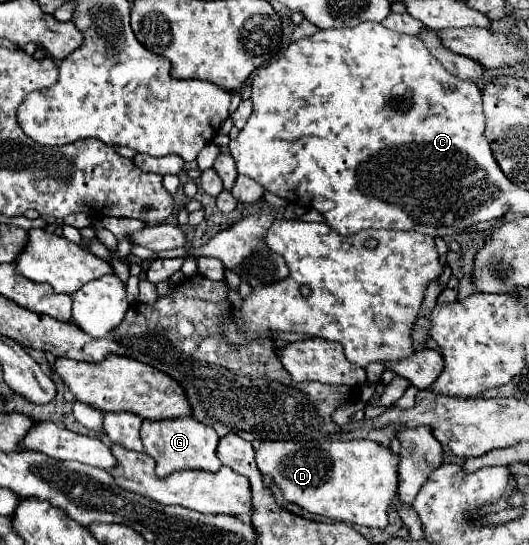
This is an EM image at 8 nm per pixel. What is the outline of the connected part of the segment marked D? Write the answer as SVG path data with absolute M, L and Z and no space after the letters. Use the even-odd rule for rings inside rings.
M262 441L256 449L256 465L264 481L276 485L288 503L296 503L308 513L322 515L334 521L344 521L350 525L364 527L386 527L388 525L388 507L398 489L398 455L388 447L382 447L374 441Z

